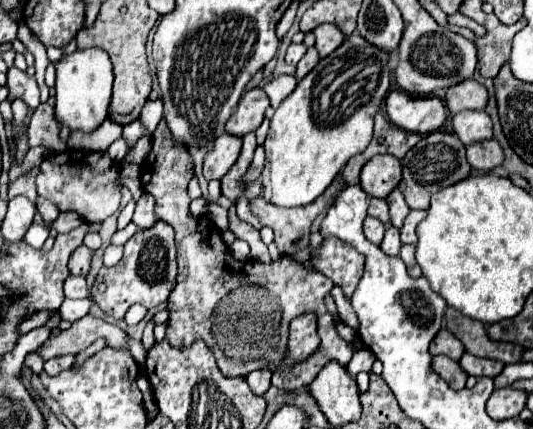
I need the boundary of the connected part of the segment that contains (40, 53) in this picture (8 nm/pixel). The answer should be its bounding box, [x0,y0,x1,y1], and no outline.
[17,22,49,99]

